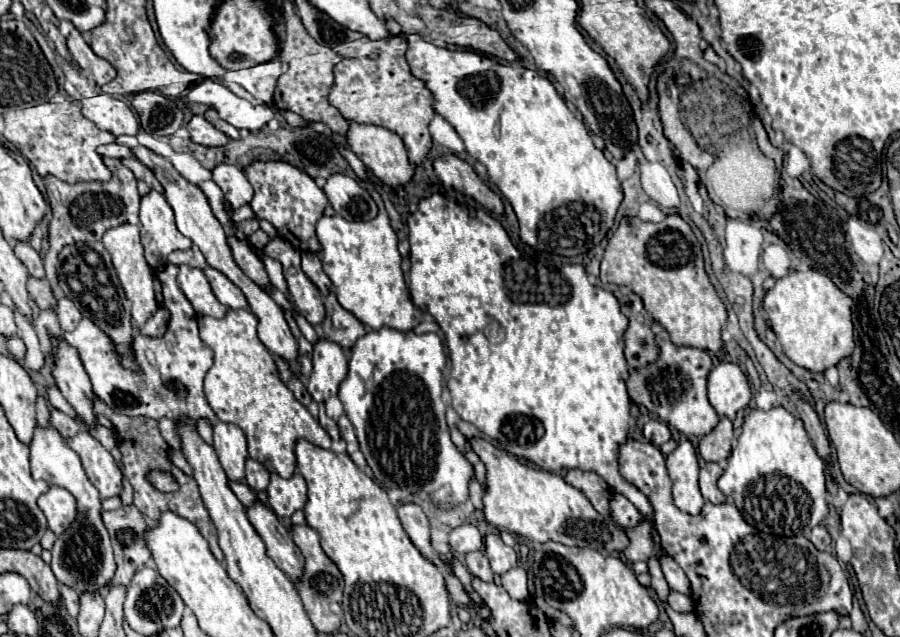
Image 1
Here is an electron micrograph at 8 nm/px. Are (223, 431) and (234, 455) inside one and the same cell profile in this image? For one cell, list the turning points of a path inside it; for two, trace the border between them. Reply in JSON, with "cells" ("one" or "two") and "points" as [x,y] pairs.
{"cells":"one","points":[[233,450]]}

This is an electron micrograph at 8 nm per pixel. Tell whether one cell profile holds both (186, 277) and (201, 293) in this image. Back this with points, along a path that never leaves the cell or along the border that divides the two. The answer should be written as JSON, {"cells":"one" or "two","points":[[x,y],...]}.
{"cells":"one","points":[[190,287]]}

